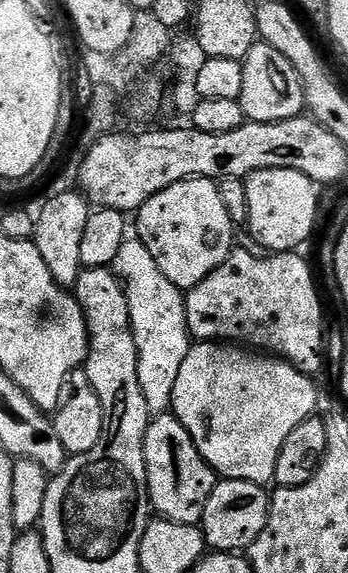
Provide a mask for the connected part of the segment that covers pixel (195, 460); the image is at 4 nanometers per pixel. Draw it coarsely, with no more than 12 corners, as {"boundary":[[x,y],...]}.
{"boundary":[[175,414],[144,437],[151,509],[197,525],[218,475]]}

